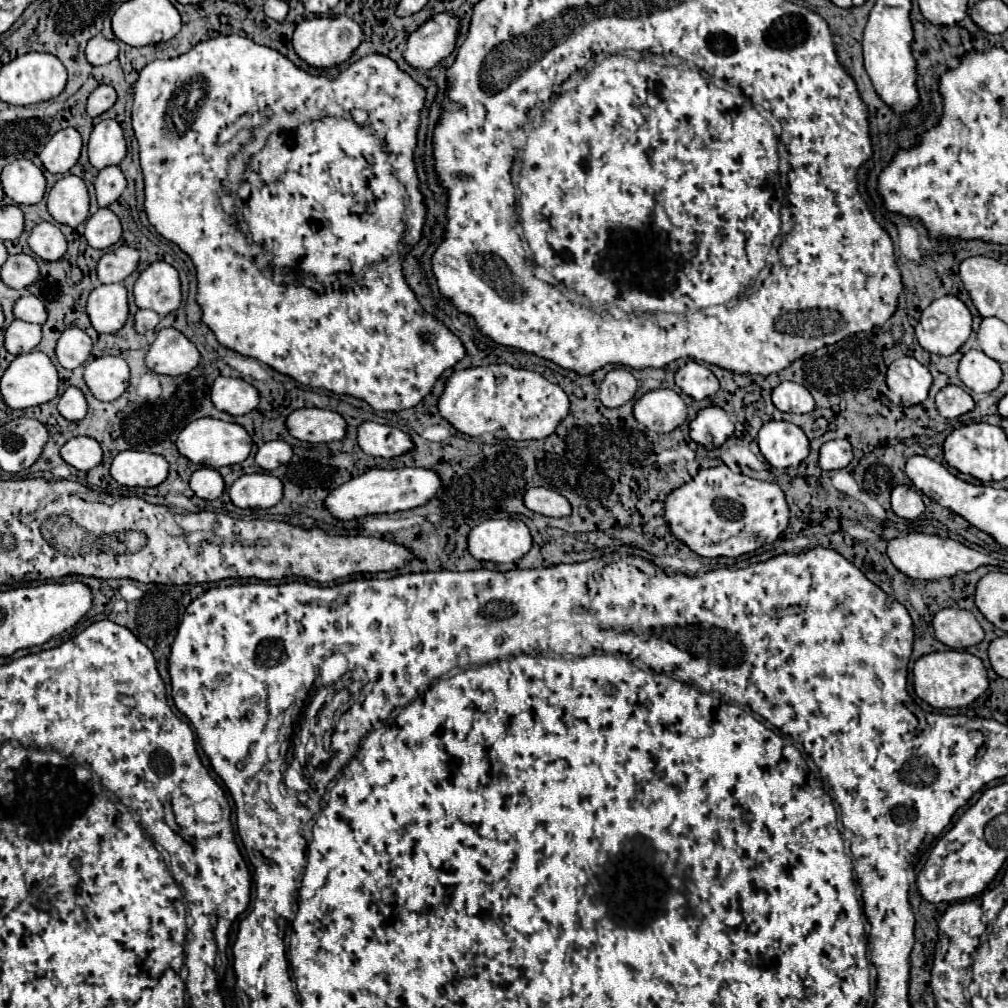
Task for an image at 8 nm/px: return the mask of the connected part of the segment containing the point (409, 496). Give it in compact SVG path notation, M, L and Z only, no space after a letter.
M394 468L394 470L368 470L362 476L336 488L326 498L326 508L340 520L352 520L368 514L386 514L410 510L426 504L440 490L442 480L434 470L428 468Z

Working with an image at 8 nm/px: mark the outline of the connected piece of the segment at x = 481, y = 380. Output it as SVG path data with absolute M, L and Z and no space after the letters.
M490 364L490 366L478 366L478 368L466 368L460 372L454 372L450 380L446 382L446 388L438 400L438 410L444 420L448 420L456 430L468 436L482 436L492 434L500 440L542 440L554 434L556 426L568 416L570 402L564 390L552 382L548 382L544 376L514 368L510 364Z

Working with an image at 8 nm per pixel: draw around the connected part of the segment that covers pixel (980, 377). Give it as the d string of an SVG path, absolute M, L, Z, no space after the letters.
M976 348L962 356L958 374L964 386L972 392L992 392L1002 378L1000 364Z

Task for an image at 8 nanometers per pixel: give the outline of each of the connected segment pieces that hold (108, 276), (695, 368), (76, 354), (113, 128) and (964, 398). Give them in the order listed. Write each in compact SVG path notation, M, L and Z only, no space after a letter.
M116 246L100 258L98 268L96 268L98 270L98 280L102 284L122 282L138 268L138 262L140 262L138 248Z
M688 360L676 372L676 386L686 396L690 396L694 400L704 400L704 398L710 398L718 392L718 378L710 372L708 366Z
M80 328L64 330L58 340L58 346L56 346L58 362L68 370L82 366L88 360L90 352L92 352L92 340Z
M102 120L94 126L88 142L90 164L98 170L120 164L126 156L126 140L116 120Z
M950 384L936 394L936 408L944 418L958 418L974 408L974 400L964 388Z

